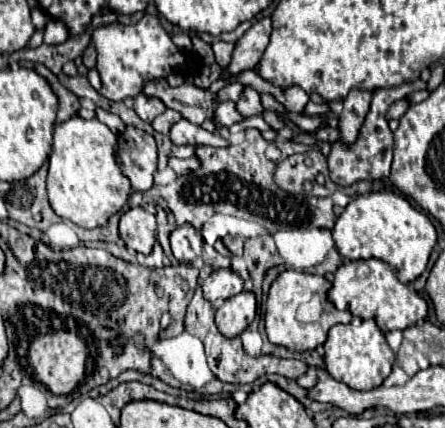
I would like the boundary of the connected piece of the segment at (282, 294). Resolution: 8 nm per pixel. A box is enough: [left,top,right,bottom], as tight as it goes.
[265,271,351,351]

